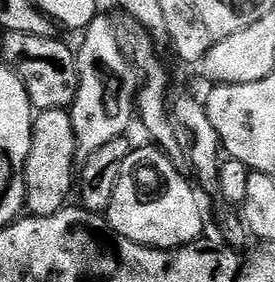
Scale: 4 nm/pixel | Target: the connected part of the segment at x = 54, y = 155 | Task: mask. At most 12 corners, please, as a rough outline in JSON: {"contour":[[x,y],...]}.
{"contour":[[69,111],[34,117],[24,166],[25,211],[67,207],[76,188]]}

